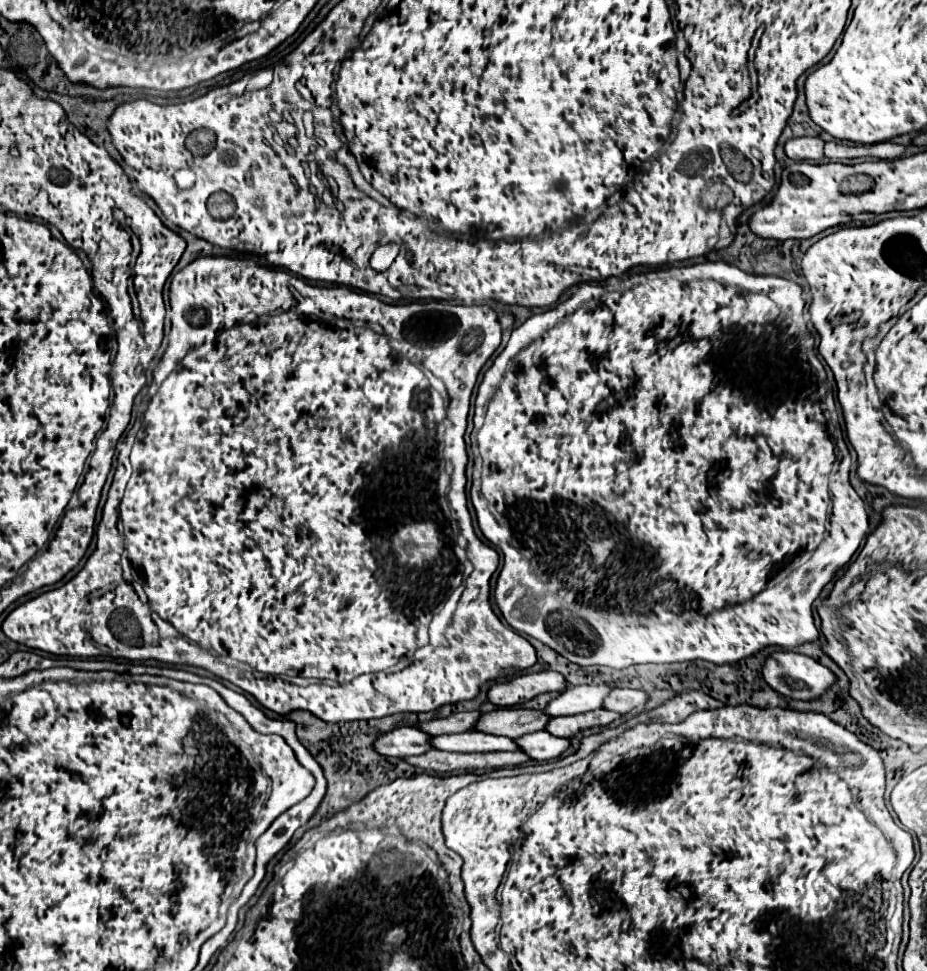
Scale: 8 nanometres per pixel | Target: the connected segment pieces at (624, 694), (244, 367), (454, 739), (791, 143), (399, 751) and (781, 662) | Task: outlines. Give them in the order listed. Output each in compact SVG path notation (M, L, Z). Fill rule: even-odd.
M613 688L609 692L609 698L605 698L605 702L603 702L603 708L625 714L631 710L641 710L645 706L645 702L647 702L647 694L641 690Z
M199 256L197 260L193 260L191 264L187 264L183 270L179 270L179 272L173 276L173 282L171 282L169 304L171 304L171 322L173 322L173 326L171 326L171 331L169 332L167 350L165 350L163 358L157 362L153 370L151 392L154 392L154 394L149 401L149 408L147 408L147 412L145 412L145 416L143 416L141 430L137 432L137 438L135 438L135 444L133 444L133 450L131 450L131 464L133 464L131 480L129 480L130 474L125 471L124 467L118 465L116 468L116 476L110 487L107 501L103 508L103 518L101 518L99 528L97 528L97 548L95 548L95 552L89 556L89 560L87 560L87 564L83 566L83 570L81 570L75 578L71 578L63 588L55 588L55 590L43 592L43 594L35 596L33 600L27 600L27 602L23 602L21 606L17 606L17 608L5 618L5 622L3 622L3 632L7 634L7 638L11 638L13 642L19 642L19 644L25 644L25 646L29 646L29 648L35 648L35 650L45 650L45 652L55 654L55 656L79 656L79 658L87 658L87 656L101 656L101 654L105 654L105 650L109 650L109 656L113 656L113 658L125 658L125 660L149 660L149 658L153 658L153 660L159 660L159 662L165 662L165 664L187 664L187 666L205 668L205 670L211 672L213 676L223 678L223 680L227 680L227 682L239 686L239 688L245 690L247 694L251 694L251 696L253 696L261 706L265 706L267 710L273 710L273 712L277 712L277 714L281 714L281 716L287 716L287 714L293 712L293 710L307 710L307 712L311 712L313 716L321 718L323 722L369 720L369 718L383 718L383 716L397 714L397 712L431 712L431 710L437 710L437 708L441 708L441 706L445 706L445 704L457 704L457 702L475 698L475 696L479 694L481 684L485 684L485 682L489 682L489 680L497 680L497 674L501 674L501 670L525 670L525 668L531 668L531 666L537 662L537 652L535 652L535 648L531 646L531 642L529 642L525 636L521 636L519 632L515 632L513 628L505 626L505 624L497 618L497 614L493 612L493 608L491 608L491 604L489 604L489 590L491 590L491 588L489 588L489 580L491 580L493 572L495 572L497 566L499 566L499 554L497 554L493 548L485 546L485 544L475 536L475 530L473 530L471 516L467 508L467 496L465 492L467 483L465 476L467 451L464 435L467 428L469 404L471 404L471 392L473 392L473 386L475 386L475 382L477 382L479 370L485 366L485 362L491 358L491 354L493 354L493 352L497 350L497 346L501 344L501 326L499 326L497 314L495 314L495 310L493 310L491 306L487 306L487 304L479 304L479 306L471 304L471 306L465 306L465 304L449 304L449 302L443 302L443 300L411 302L411 304L385 304L385 302L379 300L377 296L371 296L371 294L365 294L365 292L351 290L349 286L311 286L311 284L307 284L307 280L303 280L303 278L299 278L299 276L287 274L287 272L283 272L283 270L273 270L273 268L261 266L261 264L253 262L253 260L241 260L241 258L231 258L231 256ZM381 326L387 326L387 328L393 330L391 336L389 336L389 334L385 334L385 336L387 336L389 340L393 340L395 344L399 342L399 344L403 344L403 346L415 348L417 362L421 362L425 370L433 372L433 374L435 374L437 378L441 378L441 380L445 382L445 386L447 386L447 392L449 392L449 398L451 398L451 404L449 404L449 408L447 408L447 418L451 418L453 428L447 430L447 440L445 440L445 446L447 446L447 448L445 448L445 454L447 454L447 458L451 460L451 464L453 464L453 468L455 468L453 474L451 474L451 492L449 492L451 506L449 506L449 500L447 500L447 488L445 488L445 492L439 492L441 466L443 466L443 470L445 470L445 464L443 464L443 458L441 458L441 438L439 438L439 424L445 420L445 404L443 404L443 398L441 398L441 394L439 394L437 390L431 388L427 376L423 374L423 370L421 370L415 362L409 362L409 358L403 356L403 354L393 354L393 348L389 346L389 340L383 336L383 328L381 328ZM120 500L121 522L123 522L123 534L125 534L125 548L123 548L123 536L121 536L119 530L117 530ZM457 518L459 518L459 524L461 524L461 532L463 532L463 536L465 536L467 542L469 542L469 546L467 546L467 556L469 556L469 560L471 560L471 564L473 564L473 572L471 572L471 576L465 580L465 590L463 590L463 594L461 594L459 606L457 606L457 609L455 608L453 623L445 633L446 638L449 638L449 646L437 648L437 650L433 652L433 656L429 656L429 658L425 658L425 660L419 660L419 662L415 662L413 666L409 666L409 668L405 668L405 670L387 670L387 668L395 666L397 662L401 662L405 656L407 656L407 658L413 656L417 648L423 648L423 646L429 644L429 622L431 622L435 610L449 598L449 594L453 592L453 588L455 588L455 586L461 586L461 582L463 582L463 562L467 560L467 556L465 556L465 550L461 550L461 548L457 546L457 536L459 536ZM123 550L127 550L127 556L129 556L129 560L131 560L131 566L133 566L133 570L137 572L137 576L141 578L143 592L145 592L145 596L147 596L147 604L143 604L143 602L139 600L139 596L135 594L133 586L127 584L127 582L123 580L123 576L121 576L123 570L121 570L121 562L119 562L119 560L121 560ZM151 610L157 612L157 614L161 614L161 618L167 620L169 624L173 624L173 626L177 628L177 632L179 632L181 636L185 636L185 638L167 638L167 640L159 638L157 626L155 626L155 622L151 620ZM209 650L215 650L215 652L221 654L221 656L231 656L231 658L237 660L237 662L249 664L252 670L251 668L229 668L227 664L219 662ZM277 676L317 678L319 682L309 684L309 686L295 686L295 684L285 682L285 680L281 680L281 678L277 678Z
M459 732L433 736L433 748L447 752L495 752L495 750L517 750L517 744L505 736L493 736L483 732Z
M813 136L791 138L785 144L785 154L791 160L821 160L823 158L823 140Z
M403 726L403 728L395 728L387 734L381 734L375 742L375 750L379 754L385 756L395 756L395 758L403 758L403 756L415 756L415 754L423 754L431 748L429 744L429 736L417 728L411 726Z
M773 652L763 664L765 682L785 698L819 698L833 682L835 674L817 660L797 652Z

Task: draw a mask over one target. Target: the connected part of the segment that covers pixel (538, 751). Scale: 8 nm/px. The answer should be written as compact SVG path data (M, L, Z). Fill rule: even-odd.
M549 732L525 734L525 736L515 738L515 740L521 746L521 752L525 752L531 760L537 760L537 762L555 760L569 746L567 738L555 738Z

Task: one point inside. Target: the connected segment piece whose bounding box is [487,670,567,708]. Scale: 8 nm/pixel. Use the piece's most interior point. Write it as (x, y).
(523, 688)

